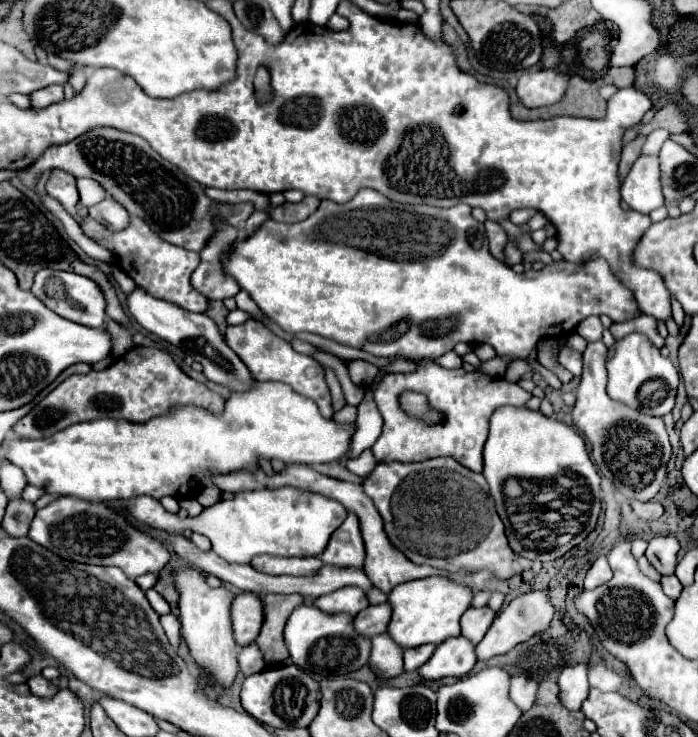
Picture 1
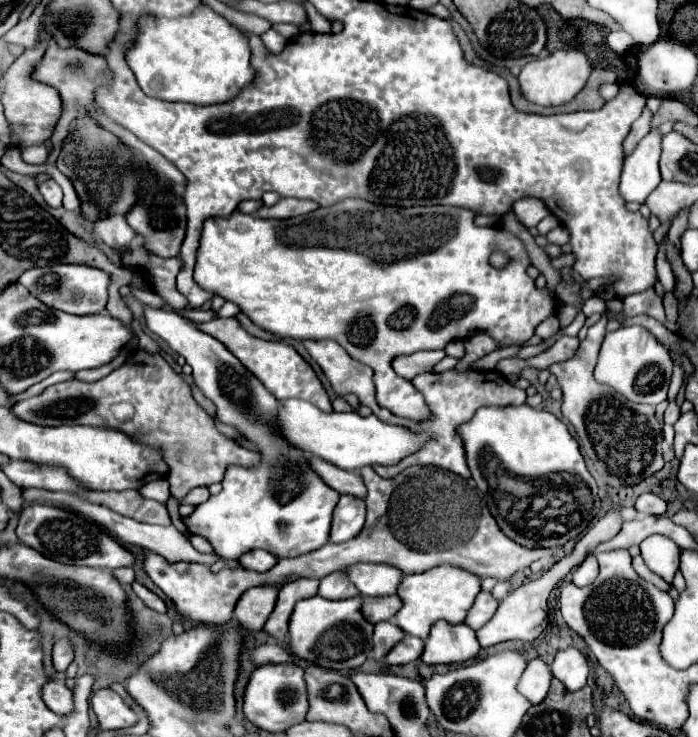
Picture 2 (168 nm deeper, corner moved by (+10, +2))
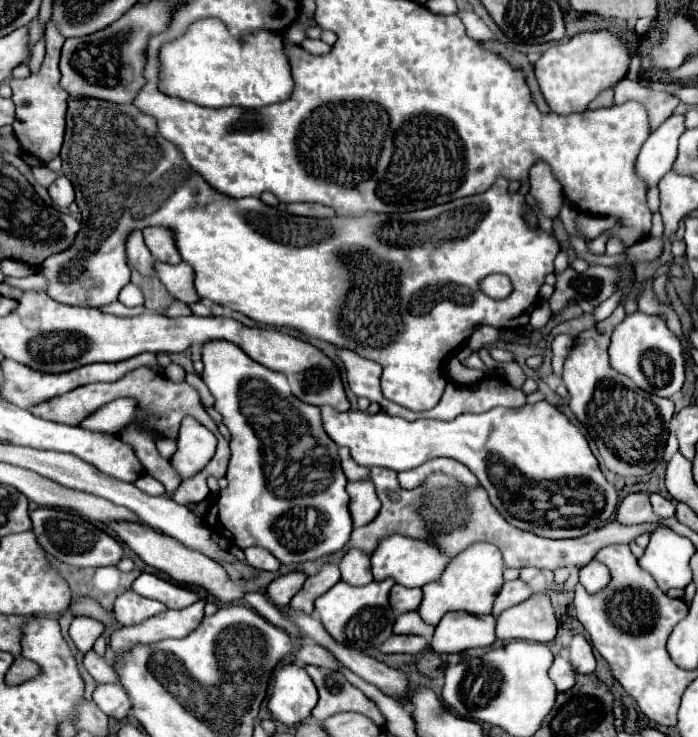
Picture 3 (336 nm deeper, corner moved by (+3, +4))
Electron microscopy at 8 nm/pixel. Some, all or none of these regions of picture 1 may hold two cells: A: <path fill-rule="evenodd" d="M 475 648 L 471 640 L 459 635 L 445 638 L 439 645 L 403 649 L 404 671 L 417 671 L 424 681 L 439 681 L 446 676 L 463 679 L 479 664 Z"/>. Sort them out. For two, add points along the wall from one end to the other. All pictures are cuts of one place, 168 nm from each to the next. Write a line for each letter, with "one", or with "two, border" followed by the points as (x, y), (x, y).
A: two, border (437, 645), (431, 656), (417, 671)

